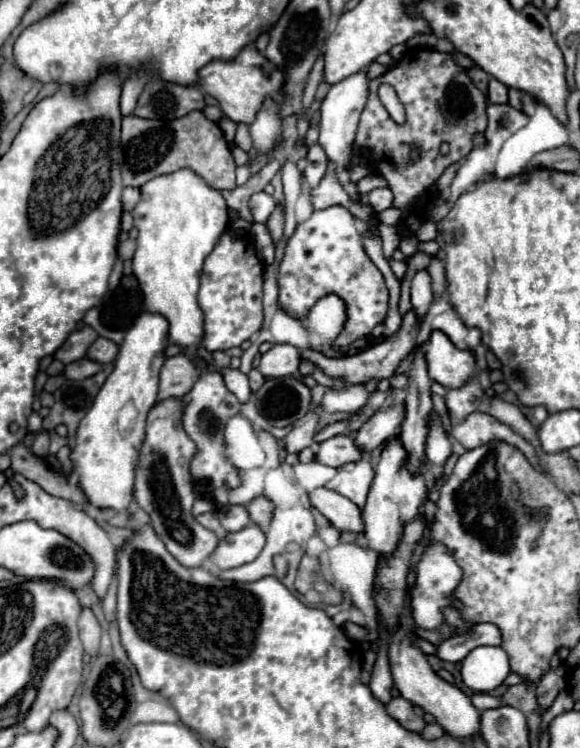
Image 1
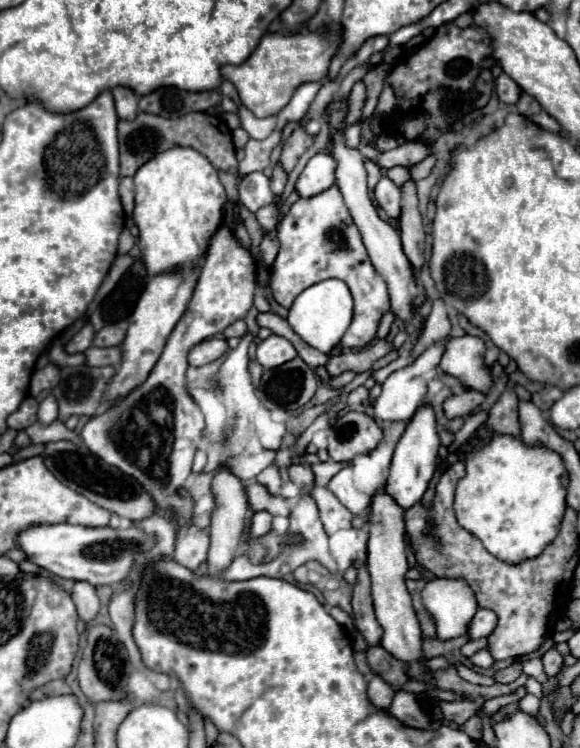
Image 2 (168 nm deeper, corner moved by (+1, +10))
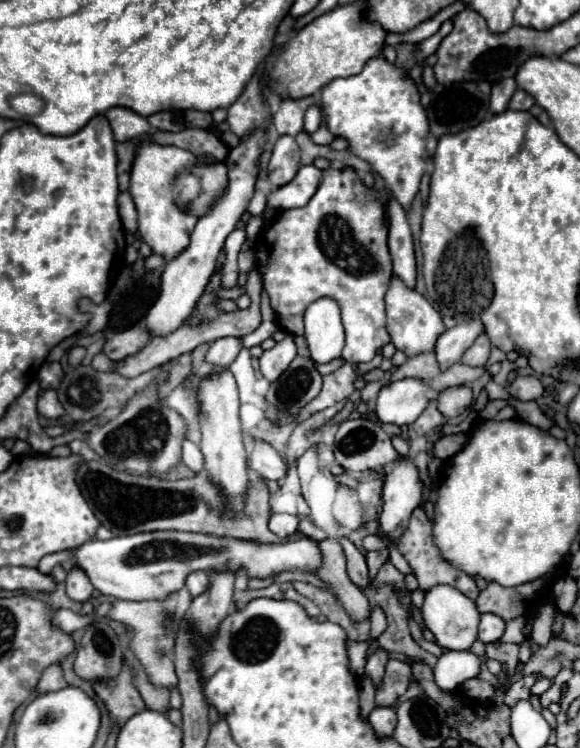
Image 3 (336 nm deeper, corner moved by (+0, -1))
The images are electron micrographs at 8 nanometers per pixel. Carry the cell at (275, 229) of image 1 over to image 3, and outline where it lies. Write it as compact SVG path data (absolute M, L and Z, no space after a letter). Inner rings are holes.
M283 135L275 143L271 161L267 165L269 181L273 183L275 189L283 187L297 175L297 169L299 169L299 147L293 137Z

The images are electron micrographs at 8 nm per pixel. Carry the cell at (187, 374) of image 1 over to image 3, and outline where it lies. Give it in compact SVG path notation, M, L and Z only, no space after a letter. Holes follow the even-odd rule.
M223 337L213 341L213 345L207 351L205 361L211 363L213 367L227 367L235 361L237 353L241 349L241 341L237 337Z

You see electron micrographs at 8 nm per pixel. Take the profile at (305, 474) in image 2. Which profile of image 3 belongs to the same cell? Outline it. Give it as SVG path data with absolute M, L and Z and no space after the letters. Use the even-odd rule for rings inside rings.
M255 441L253 453L249 455L249 467L257 471L261 477L267 477L273 481L283 479L287 473L287 465L279 457L279 453L269 443L263 443L263 441Z

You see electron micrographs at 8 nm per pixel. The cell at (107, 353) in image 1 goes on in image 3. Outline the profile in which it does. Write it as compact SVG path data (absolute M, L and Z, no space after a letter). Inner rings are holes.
M131 327L121 333L111 335L103 345L103 353L111 361L119 361L129 355L135 355L139 349L143 349L147 345L149 339L151 339L151 335L143 327Z

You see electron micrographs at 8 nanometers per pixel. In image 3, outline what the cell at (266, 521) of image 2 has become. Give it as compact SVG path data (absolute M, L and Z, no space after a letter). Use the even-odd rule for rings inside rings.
M271 515L269 529L279 537L287 537L297 531L297 523L299 519L295 515Z

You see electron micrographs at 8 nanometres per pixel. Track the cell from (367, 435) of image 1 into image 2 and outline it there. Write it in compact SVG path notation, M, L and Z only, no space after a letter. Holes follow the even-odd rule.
M434 342L412 364L408 364L406 368L400 368L396 372L392 372L386 378L386 382L382 384L382 394L380 394L380 398L374 404L374 418L388 420L388 422L410 420L414 416L414 412L418 410L418 406L424 402L424 396L428 392L430 380L434 380L438 376L438 364L440 364L442 352L444 352L444 342Z

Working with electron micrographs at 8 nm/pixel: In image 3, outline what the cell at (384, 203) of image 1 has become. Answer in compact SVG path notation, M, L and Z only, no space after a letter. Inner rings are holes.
M395 199L387 203L389 215L389 253L393 259L393 273L399 275L407 287L415 287L415 253L413 253L413 239L407 221L407 213Z

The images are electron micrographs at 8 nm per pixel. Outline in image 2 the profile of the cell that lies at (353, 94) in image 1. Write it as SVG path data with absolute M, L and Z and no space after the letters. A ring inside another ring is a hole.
M340 102L334 106L332 110L332 118L330 118L330 126L334 130L334 152L332 156L336 158L338 162L338 168L336 168L336 184L344 196L344 202L354 218L354 224L358 226L360 234L362 234L362 240L364 240L364 246L370 254L370 260L376 268L376 272L384 278L386 286L388 286L388 296L390 296L390 312L394 314L396 320L402 322L402 326L410 326L412 324L412 318L414 318L414 308L422 306L428 296L424 292L424 286L422 282L418 280L416 276L416 270L412 268L410 260L406 260L406 254L402 250L402 242L400 242L400 234L396 228L392 228L386 220L382 220L376 212L376 208L372 206L370 198L368 198L368 186L366 186L366 170L364 170L364 164L362 164L362 154L358 150L352 150L352 148L346 148L344 142L342 142L342 132L344 132L344 116L346 116L346 102Z

